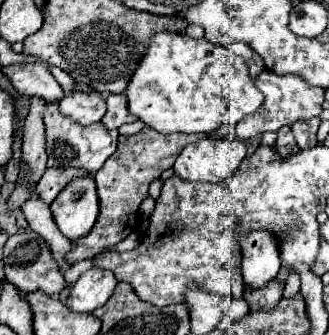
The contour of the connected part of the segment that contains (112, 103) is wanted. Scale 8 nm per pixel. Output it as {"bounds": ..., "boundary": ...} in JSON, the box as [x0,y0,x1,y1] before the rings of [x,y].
{"bounds":[101,95,137,129],"boundary":[[[109,95],[107,97],[107,113],[105,117],[101,119],[101,123],[107,127],[107,129],[119,129],[121,125],[125,123],[133,123],[137,121],[129,109],[127,109],[127,103],[125,103],[125,95]]]}

